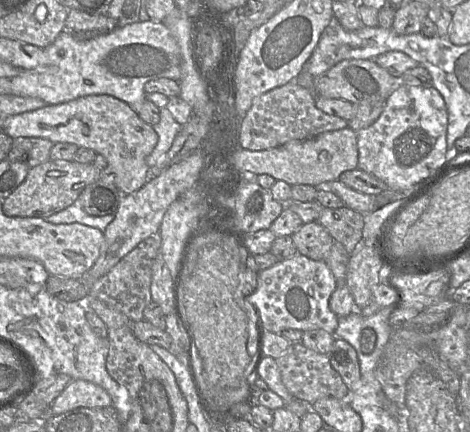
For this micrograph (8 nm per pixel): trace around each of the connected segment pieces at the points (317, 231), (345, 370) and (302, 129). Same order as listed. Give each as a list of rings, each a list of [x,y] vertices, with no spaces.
[[[318,222],[303,224],[292,236],[299,254],[326,261],[334,244],[333,237]]]
[[[336,338],[328,355],[331,366],[339,373],[350,393],[356,391],[360,386],[361,373],[354,347],[347,341]]]
[[[296,80],[274,88],[256,97],[245,117],[241,120],[236,148],[261,151],[281,146],[291,140],[313,138],[323,132],[346,128],[348,121],[329,115],[315,105],[315,93]]]

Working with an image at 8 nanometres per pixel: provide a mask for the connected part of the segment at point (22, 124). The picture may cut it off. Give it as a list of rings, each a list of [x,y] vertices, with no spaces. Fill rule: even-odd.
[[[91,95],[56,105],[47,105],[35,111],[10,116],[3,124],[2,131],[12,139],[37,137],[55,143],[72,143],[79,148],[88,148],[104,156],[108,162],[114,182],[123,195],[128,195],[142,188],[151,177],[151,169],[146,157],[153,151],[158,135],[152,126],[145,123],[125,102],[109,95]]]

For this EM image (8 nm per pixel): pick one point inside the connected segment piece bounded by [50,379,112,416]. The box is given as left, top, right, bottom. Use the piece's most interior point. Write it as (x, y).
(79, 393)

